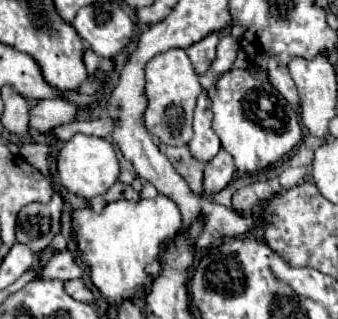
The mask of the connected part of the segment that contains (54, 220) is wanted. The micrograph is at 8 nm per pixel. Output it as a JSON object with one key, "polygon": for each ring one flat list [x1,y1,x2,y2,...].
{"polygon":[[57,192,49,204,27,204,17,218,17,242,27,244,35,254,47,250,53,236,61,228,61,210,63,200]]}

